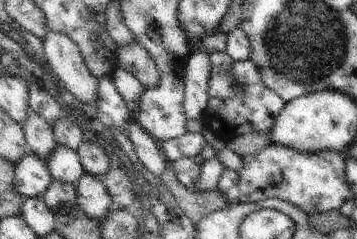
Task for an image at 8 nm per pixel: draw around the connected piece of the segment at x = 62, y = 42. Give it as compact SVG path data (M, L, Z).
M49 32L43 41L44 55L53 74L81 103L95 104L98 80L85 66L78 46L63 33Z

